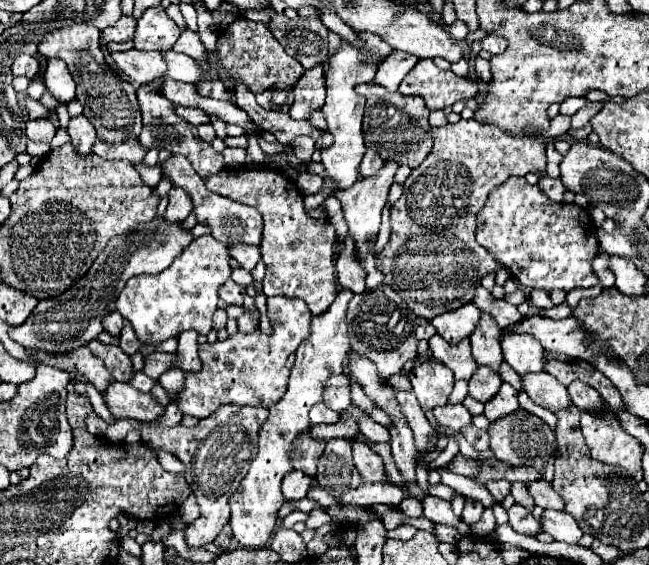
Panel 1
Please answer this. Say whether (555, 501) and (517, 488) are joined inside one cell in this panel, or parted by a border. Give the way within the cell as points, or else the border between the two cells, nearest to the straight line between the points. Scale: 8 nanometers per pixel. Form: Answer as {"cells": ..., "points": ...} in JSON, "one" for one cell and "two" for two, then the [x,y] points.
{"cells":"two","points":[[527,483],[528,492],[530,493],[530,496],[532,496],[532,498],[535,500],[536,506]]}

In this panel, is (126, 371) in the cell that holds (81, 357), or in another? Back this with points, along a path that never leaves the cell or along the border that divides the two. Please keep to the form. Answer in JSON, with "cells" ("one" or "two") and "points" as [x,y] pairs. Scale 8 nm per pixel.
{"cells":"two","points":[[86,345],[94,356],[97,356],[98,358],[102,359],[104,366],[106,366],[106,368],[110,371],[113,380]]}

